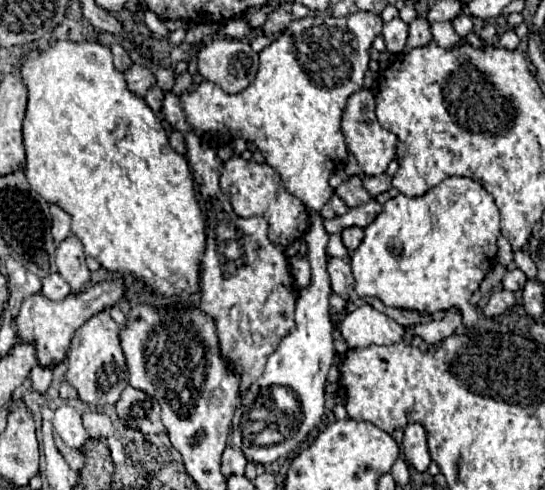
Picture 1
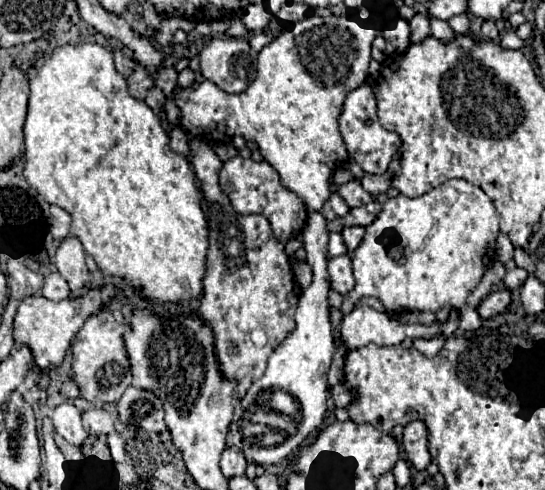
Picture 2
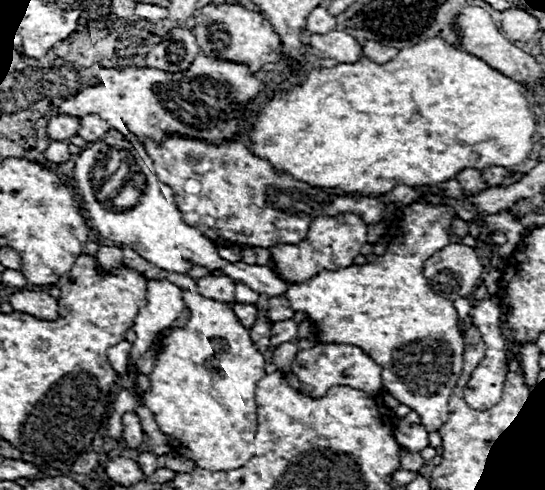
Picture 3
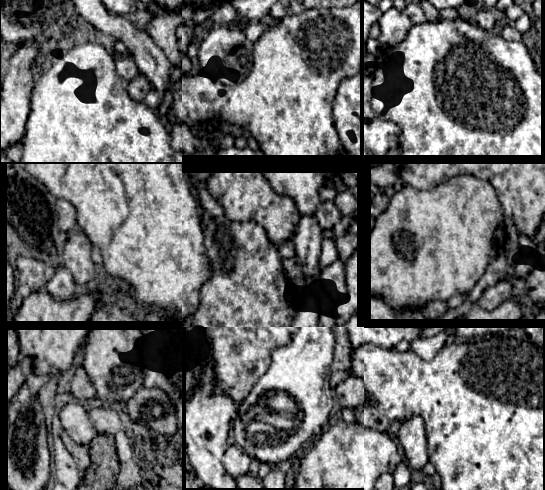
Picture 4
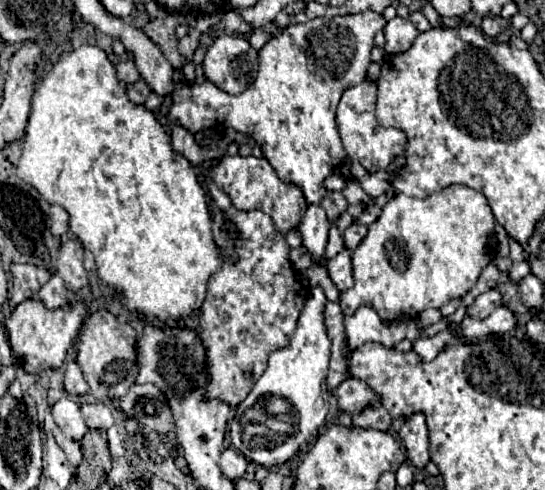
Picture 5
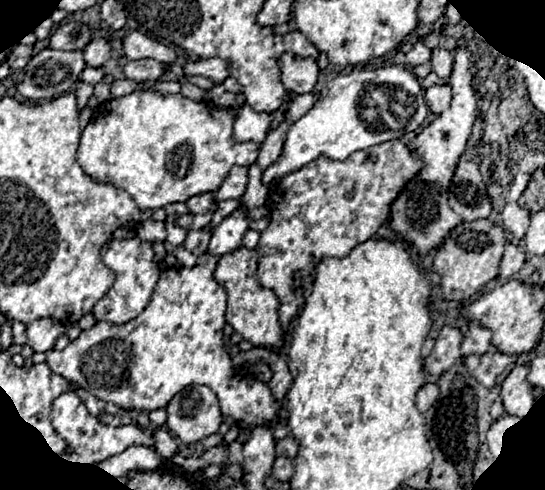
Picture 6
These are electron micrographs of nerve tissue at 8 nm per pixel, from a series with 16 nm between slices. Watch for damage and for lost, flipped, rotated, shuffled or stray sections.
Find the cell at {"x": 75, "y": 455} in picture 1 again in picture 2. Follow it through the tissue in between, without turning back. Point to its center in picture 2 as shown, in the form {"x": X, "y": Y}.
{"x": 73, "y": 454}

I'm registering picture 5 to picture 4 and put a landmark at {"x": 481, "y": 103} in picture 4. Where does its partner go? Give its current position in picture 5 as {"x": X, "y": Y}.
{"x": 486, "y": 112}

